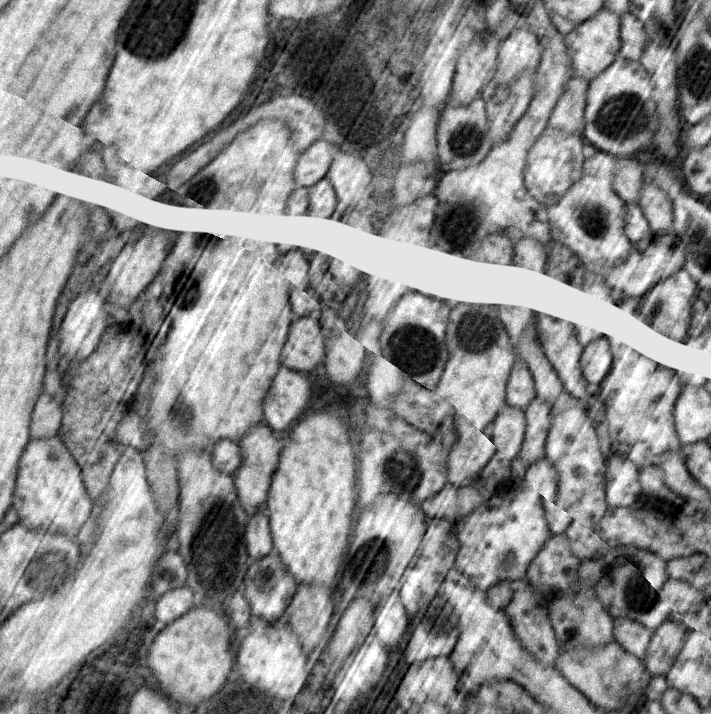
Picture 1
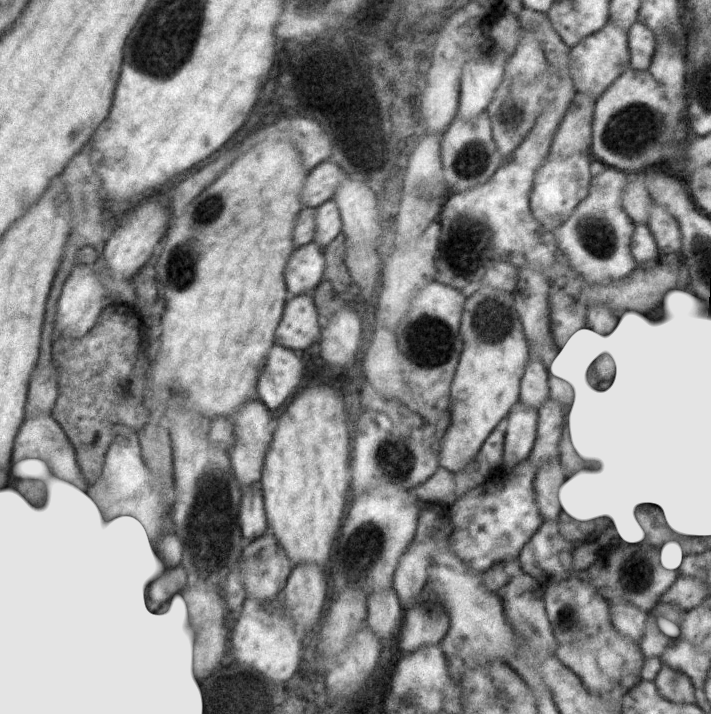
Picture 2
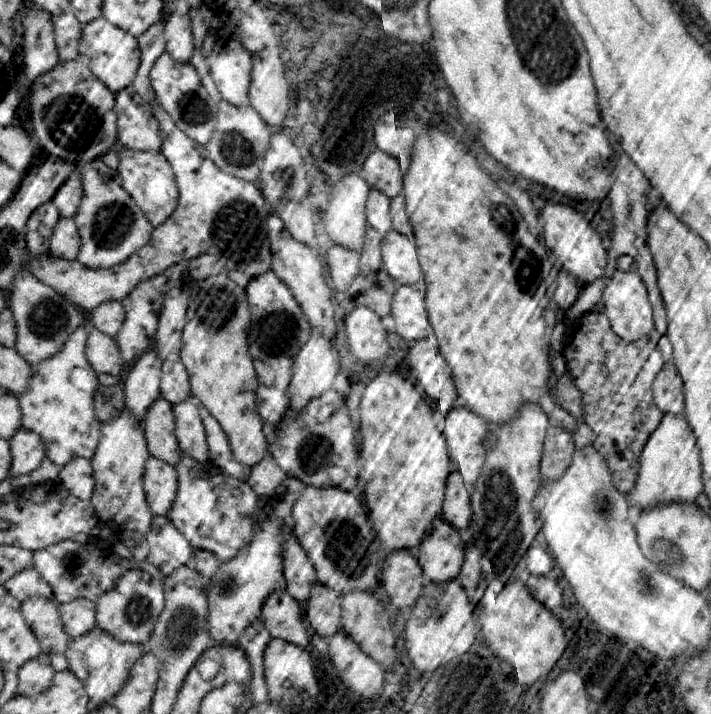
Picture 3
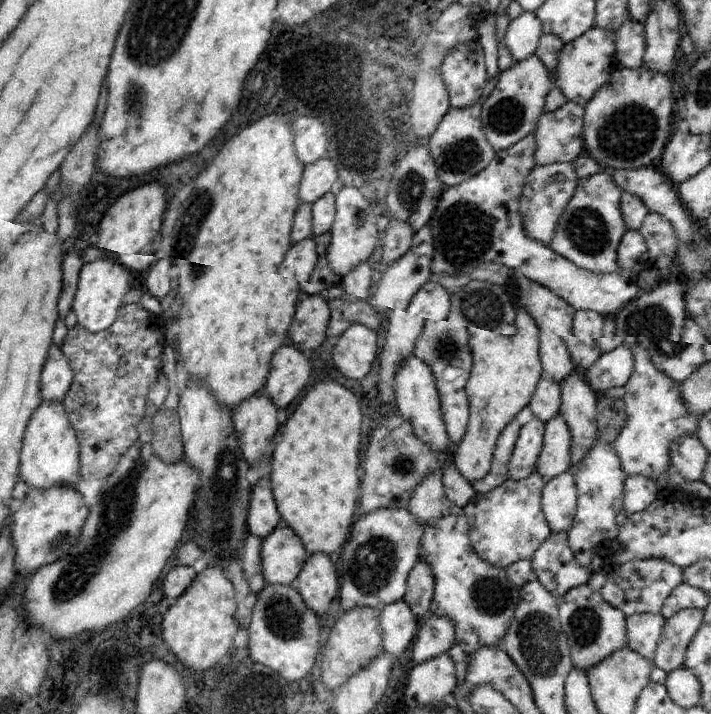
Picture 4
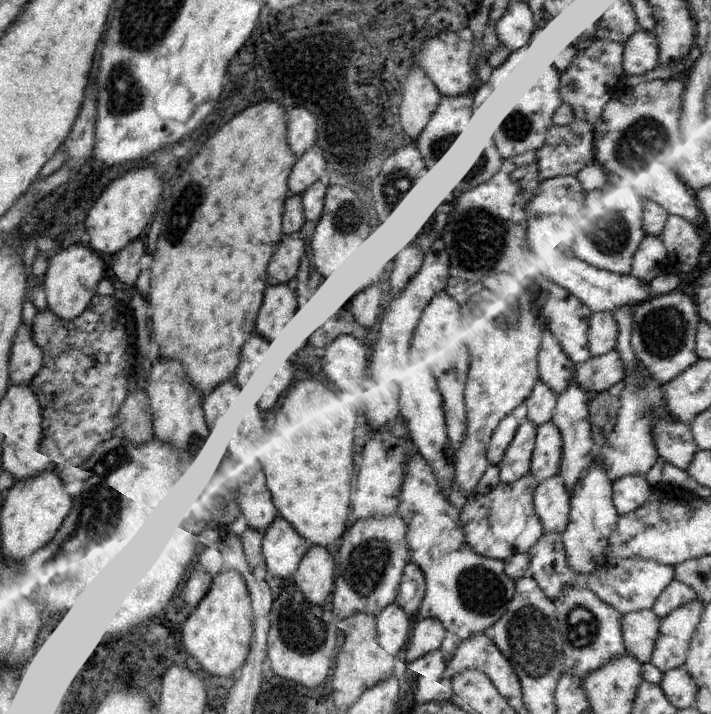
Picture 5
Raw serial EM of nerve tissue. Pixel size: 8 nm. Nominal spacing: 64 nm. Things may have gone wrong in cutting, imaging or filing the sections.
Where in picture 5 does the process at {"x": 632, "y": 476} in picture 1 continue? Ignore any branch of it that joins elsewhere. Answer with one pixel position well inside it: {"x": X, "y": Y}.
{"x": 628, "y": 494}

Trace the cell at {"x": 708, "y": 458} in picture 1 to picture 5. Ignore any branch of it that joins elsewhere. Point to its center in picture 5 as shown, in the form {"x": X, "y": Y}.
{"x": 709, "y": 469}

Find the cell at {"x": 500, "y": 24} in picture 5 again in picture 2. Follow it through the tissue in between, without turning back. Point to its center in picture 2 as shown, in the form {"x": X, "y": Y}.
{"x": 527, "y": 62}

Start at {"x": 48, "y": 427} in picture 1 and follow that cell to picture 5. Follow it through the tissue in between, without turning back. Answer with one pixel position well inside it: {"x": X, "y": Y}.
{"x": 25, "y": 359}

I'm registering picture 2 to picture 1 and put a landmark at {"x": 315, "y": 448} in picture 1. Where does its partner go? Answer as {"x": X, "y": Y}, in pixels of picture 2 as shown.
{"x": 310, "y": 427}

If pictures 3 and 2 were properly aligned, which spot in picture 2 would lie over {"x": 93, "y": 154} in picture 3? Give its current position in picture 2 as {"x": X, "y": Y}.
{"x": 615, "y": 163}

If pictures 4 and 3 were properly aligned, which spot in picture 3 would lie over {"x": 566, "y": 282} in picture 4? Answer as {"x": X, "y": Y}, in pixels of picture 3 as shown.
{"x": 131, "y": 275}

